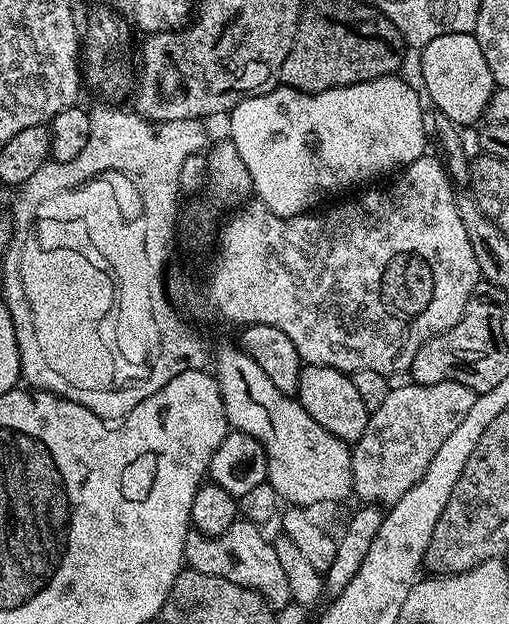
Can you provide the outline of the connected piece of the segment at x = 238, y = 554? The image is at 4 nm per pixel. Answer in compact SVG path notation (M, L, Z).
M240 518L225 530L225 534L206 536L194 530L187 533L185 538L186 567L213 574L217 578L225 578L242 588L252 588L266 598L268 604L292 603L289 581L285 578L285 569L277 558L277 550L270 539L263 537L264 529L246 518Z

